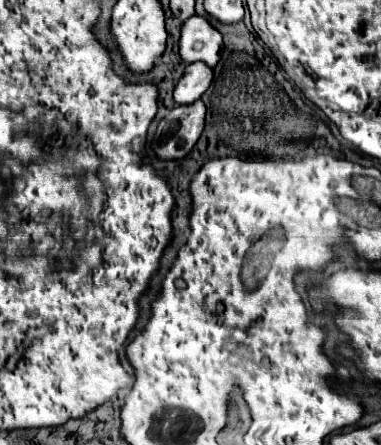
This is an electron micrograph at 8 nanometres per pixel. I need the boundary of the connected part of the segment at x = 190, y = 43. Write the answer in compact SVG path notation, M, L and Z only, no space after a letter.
M194 14L182 24L182 38L178 46L180 46L180 58L186 64L204 62L210 68L214 68L220 60L222 34L214 30L206 18Z

